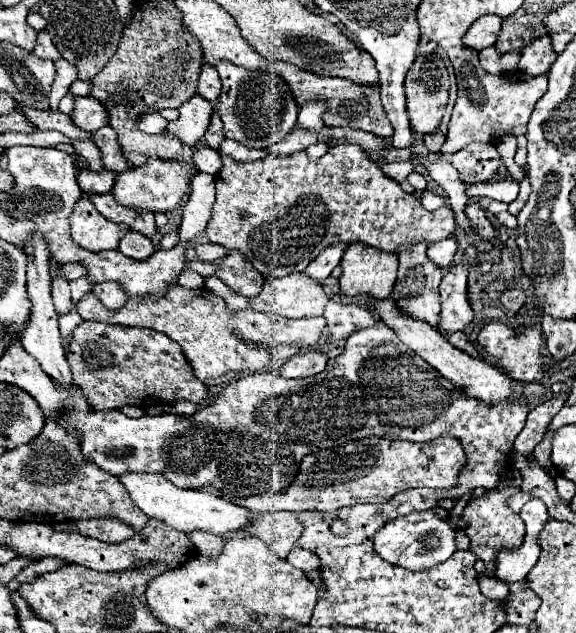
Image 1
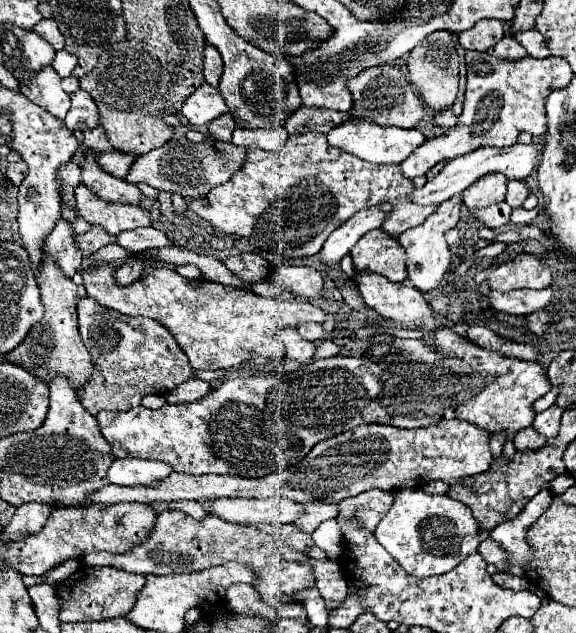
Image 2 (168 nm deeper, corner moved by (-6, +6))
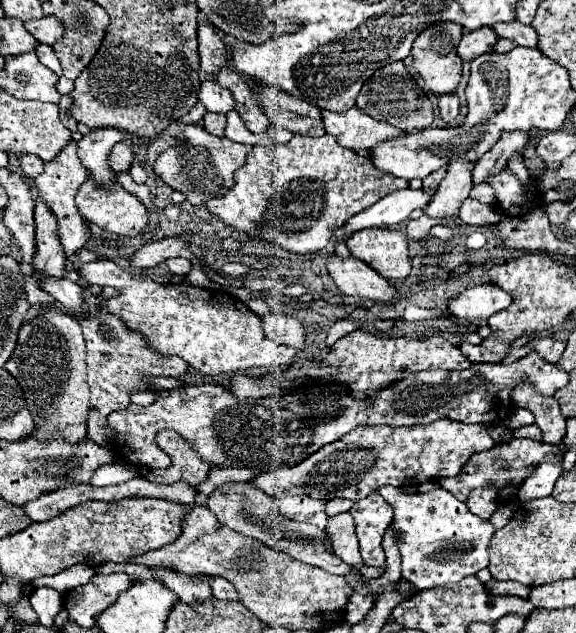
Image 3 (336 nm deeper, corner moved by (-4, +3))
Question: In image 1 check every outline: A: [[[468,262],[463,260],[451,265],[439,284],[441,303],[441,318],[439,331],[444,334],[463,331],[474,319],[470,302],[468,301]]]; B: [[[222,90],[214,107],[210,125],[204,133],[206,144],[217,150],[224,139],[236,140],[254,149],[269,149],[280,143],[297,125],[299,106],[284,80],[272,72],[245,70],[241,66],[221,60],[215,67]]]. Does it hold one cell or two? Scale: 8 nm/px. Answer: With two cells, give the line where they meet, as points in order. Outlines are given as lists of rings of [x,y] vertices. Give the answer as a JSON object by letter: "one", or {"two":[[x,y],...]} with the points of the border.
{"A":"one","B":{"two":[[216,109],[222,122],[222,132],[225,138]]}}

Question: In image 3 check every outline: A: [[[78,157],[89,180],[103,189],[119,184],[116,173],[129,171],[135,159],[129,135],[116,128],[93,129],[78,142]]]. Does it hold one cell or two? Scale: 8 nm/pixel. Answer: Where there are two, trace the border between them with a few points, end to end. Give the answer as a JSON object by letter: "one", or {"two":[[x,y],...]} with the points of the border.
{"A":{"two":[[128,140],[119,141],[108,154],[107,161],[115,173]]}}

